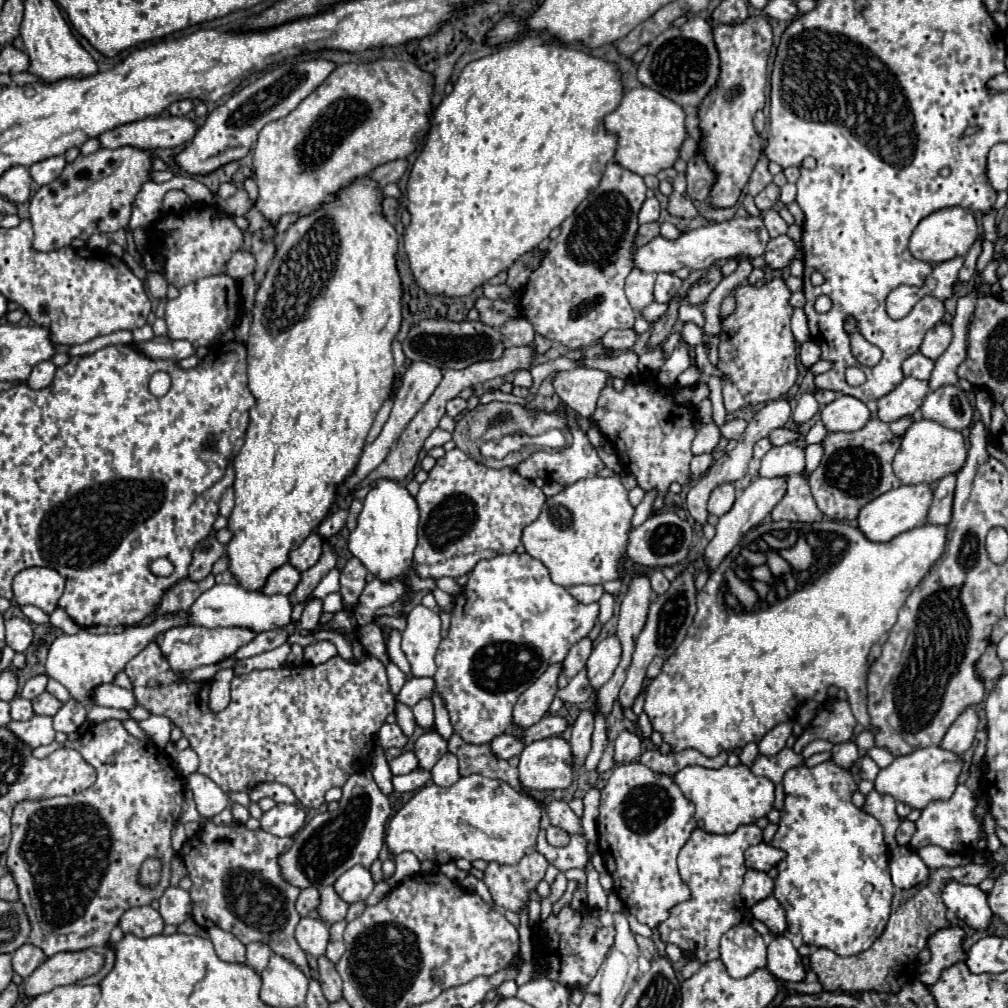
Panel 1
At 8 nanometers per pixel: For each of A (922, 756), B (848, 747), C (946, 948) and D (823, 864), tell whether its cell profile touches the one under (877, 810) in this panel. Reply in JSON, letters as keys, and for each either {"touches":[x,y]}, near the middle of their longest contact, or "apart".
{"A":{"touches":[886,793]},"B":"apart","C":"apart","D":{"touches":[881,825]}}

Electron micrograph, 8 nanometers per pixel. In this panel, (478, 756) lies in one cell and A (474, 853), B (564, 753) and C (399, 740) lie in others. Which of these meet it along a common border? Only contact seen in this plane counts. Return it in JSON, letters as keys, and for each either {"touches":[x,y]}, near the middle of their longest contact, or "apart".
{"A":{"touches":[497,779]},"B":{"touches":[518,776]},"C":"apart"}

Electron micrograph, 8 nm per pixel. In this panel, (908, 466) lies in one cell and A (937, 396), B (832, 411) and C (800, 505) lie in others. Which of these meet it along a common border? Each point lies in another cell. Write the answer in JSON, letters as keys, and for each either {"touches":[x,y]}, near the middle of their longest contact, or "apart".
{"A":{"touches":[938,423]},"B":"apart","C":"apart"}

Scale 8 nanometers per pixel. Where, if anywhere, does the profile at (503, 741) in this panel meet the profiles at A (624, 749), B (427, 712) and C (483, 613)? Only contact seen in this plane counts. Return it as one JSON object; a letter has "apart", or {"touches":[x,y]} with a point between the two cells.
{"A":"apart","B":"apart","C":{"touches":[499,735]}}

